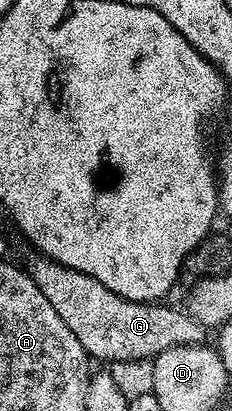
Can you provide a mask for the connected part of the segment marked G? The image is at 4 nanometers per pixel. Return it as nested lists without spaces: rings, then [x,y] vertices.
[[[46,256],[34,257],[25,263],[27,275],[33,280],[33,284],[37,284],[37,288],[41,288],[41,292],[45,292],[45,300],[49,300],[49,304],[53,304],[53,309],[57,311],[57,316],[65,320],[69,332],[77,336],[77,341],[80,342],[81,348],[85,348],[88,359],[100,358],[105,364],[117,361],[154,360],[158,354],[174,346],[198,346],[204,341],[205,328],[192,314],[188,314],[186,309],[174,310],[173,307],[163,306],[167,304],[159,302],[125,300],[117,296],[117,292],[105,288],[101,280],[85,272],[62,266],[60,262],[55,262]]]

